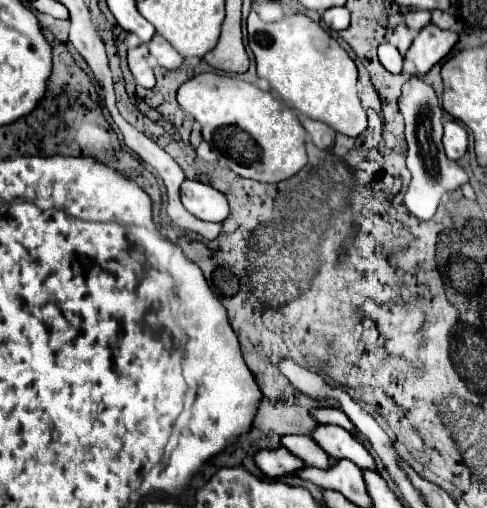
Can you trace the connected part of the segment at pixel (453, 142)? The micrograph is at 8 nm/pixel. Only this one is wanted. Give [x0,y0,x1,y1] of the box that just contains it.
[443,119,467,161]

